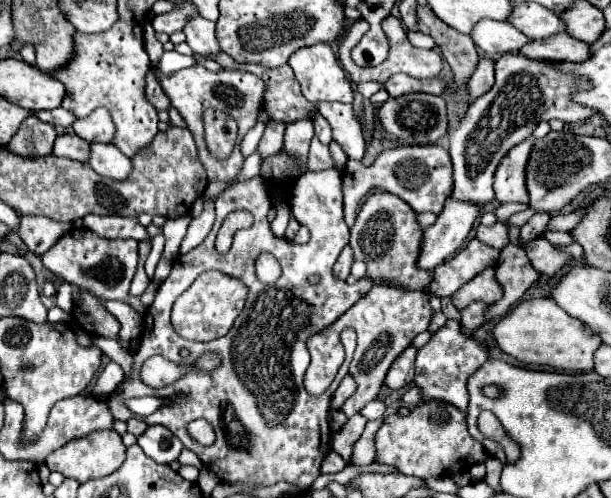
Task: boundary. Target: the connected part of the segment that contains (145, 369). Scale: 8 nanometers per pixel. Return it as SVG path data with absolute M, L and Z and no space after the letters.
M153 356L141 364L139 374L141 374L143 384L147 384L151 388L161 388L161 386L175 382L175 378L179 378L179 374L183 374L183 370L181 370L181 366L175 366L173 362L165 360L163 356Z

